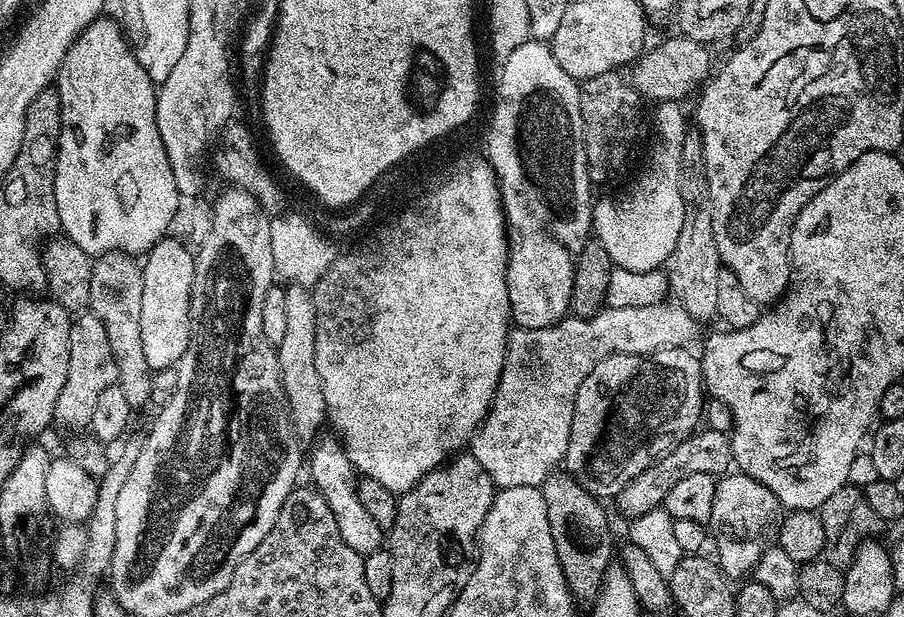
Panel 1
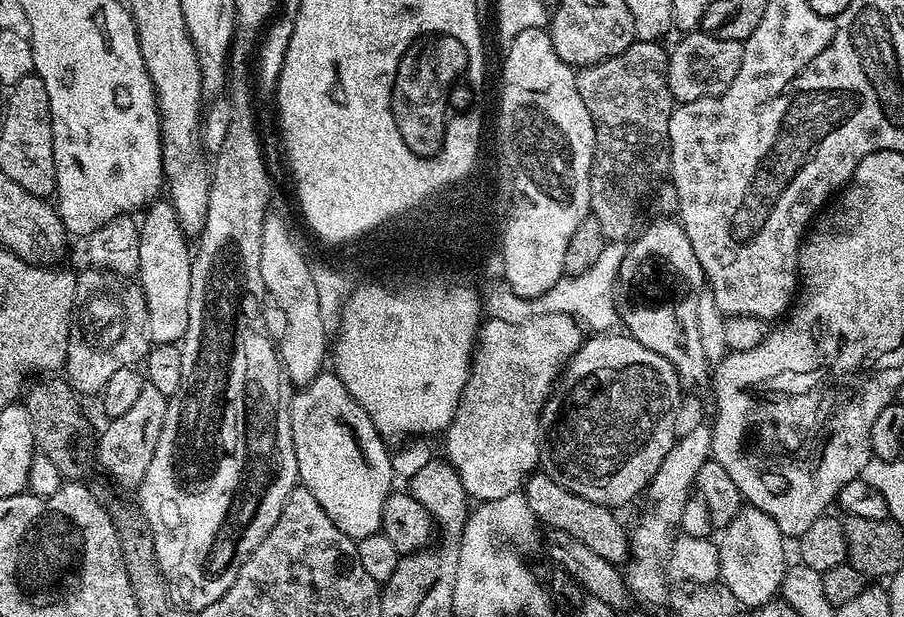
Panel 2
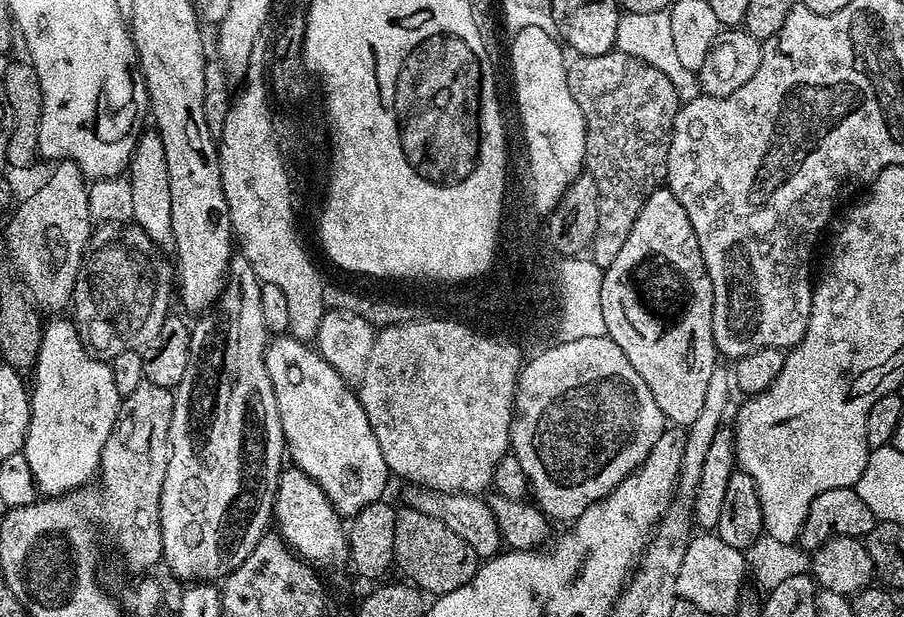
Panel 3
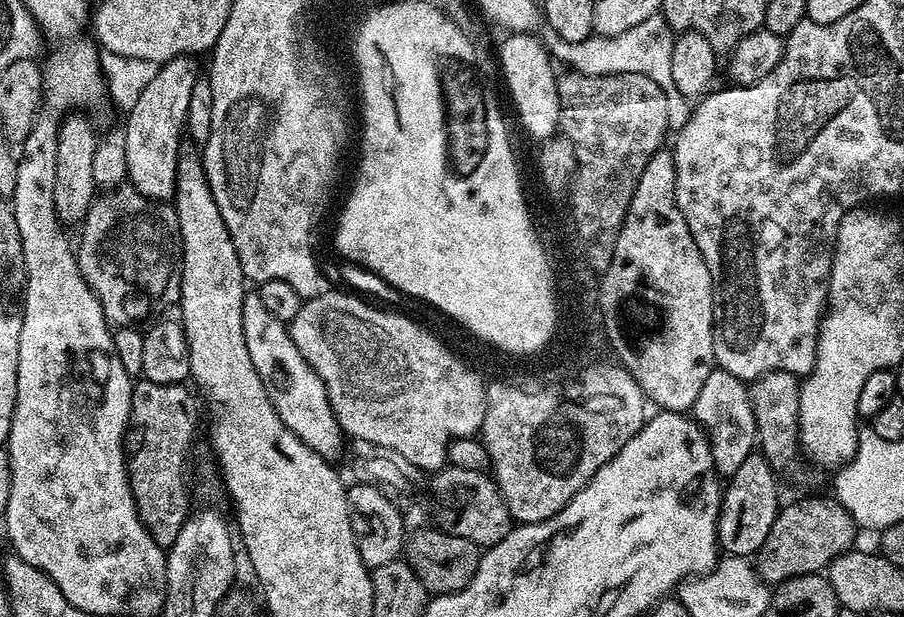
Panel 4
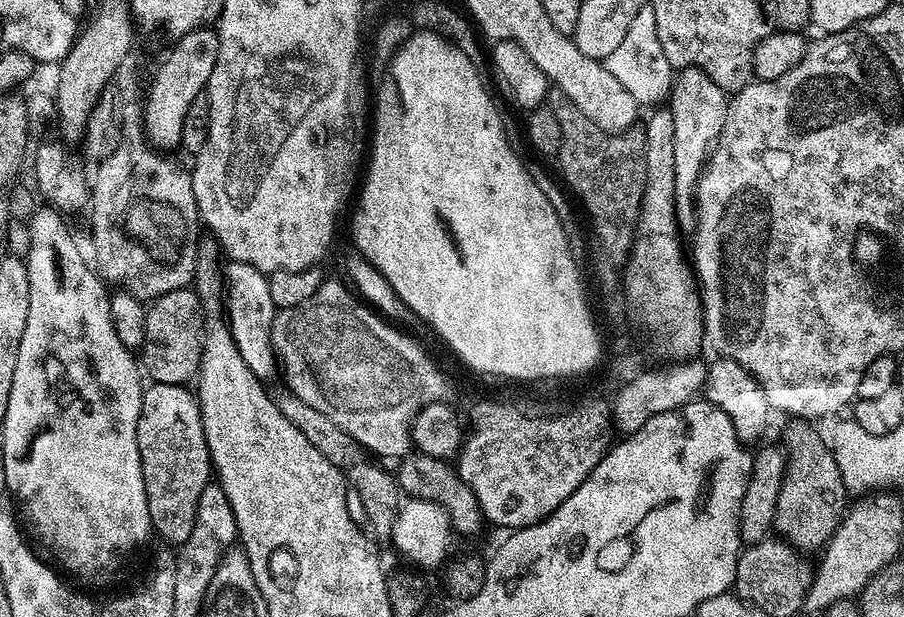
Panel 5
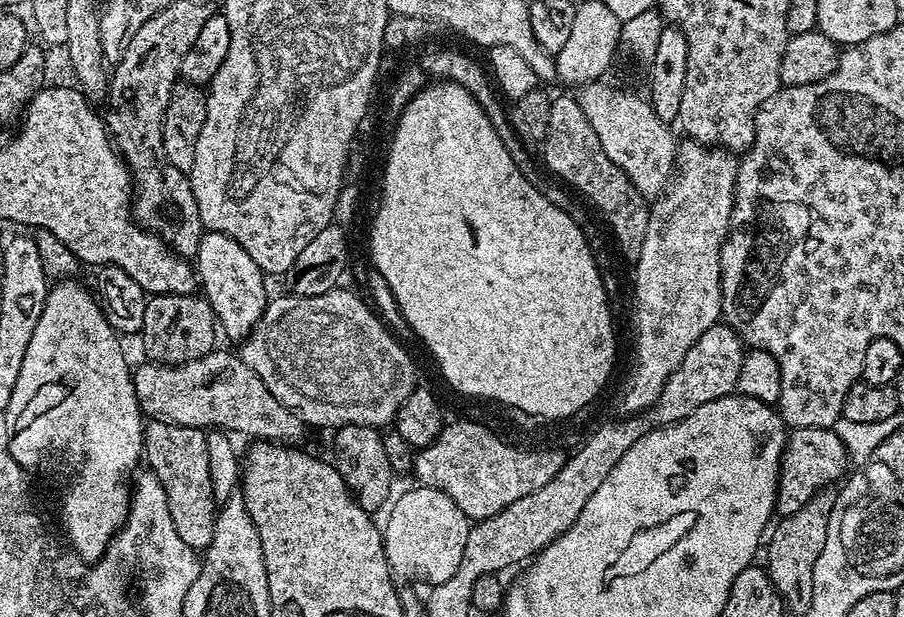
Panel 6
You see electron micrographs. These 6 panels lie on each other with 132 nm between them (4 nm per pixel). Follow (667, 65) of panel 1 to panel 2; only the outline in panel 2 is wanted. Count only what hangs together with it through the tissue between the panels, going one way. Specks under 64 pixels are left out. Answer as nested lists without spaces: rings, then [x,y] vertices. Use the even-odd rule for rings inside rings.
[[[693,30],[679,37],[676,45],[671,45],[668,54],[668,85],[673,101],[685,104],[703,96],[720,97],[734,82],[738,66],[742,66],[743,43],[730,38],[711,36],[703,30]]]

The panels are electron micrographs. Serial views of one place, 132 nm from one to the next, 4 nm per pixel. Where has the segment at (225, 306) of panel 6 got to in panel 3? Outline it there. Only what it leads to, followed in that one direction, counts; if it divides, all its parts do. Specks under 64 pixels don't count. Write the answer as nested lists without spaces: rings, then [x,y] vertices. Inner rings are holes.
[[[280,334],[269,339],[264,357],[270,382],[274,386],[274,398],[278,402],[282,434],[291,463],[302,469],[311,480],[317,480],[341,517],[354,517],[365,504],[381,499],[385,495],[383,492],[388,484],[390,469],[382,454],[382,446],[370,426],[370,418],[366,418],[366,410],[362,410],[355,392],[340,377],[338,370],[334,370],[334,366],[330,366],[330,362],[326,362],[315,347],[296,340],[291,334]]]

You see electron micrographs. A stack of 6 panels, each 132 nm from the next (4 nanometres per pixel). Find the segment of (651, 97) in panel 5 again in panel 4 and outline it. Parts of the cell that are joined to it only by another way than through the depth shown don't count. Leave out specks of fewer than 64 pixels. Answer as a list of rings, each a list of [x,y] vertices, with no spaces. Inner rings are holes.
[[[657,14],[646,18],[646,22],[638,22],[631,30],[613,36],[588,36],[582,42],[566,42],[562,38],[548,34],[543,37],[542,43],[548,49],[553,61],[560,60],[573,72],[590,74],[591,76],[605,76],[606,74],[646,74],[646,78],[658,82],[668,99],[668,123],[678,130],[687,122],[690,108],[684,104],[686,98],[674,86],[674,77],[670,67],[670,54],[674,33],[665,22],[663,15]]]

